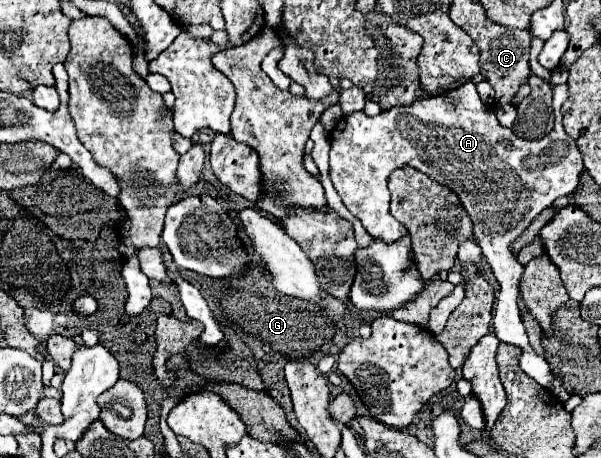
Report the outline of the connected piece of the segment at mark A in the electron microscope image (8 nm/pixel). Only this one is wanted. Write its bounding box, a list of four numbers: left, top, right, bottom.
[329,81,582,401]

